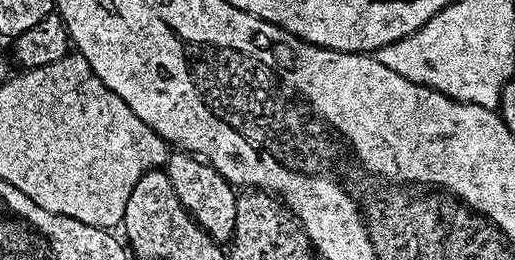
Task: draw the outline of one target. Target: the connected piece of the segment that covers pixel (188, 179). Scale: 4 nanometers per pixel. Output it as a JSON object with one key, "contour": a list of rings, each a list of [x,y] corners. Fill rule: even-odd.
{"contour":[[[173,150],[169,153],[169,161],[164,166],[169,181],[172,182],[172,189],[176,197],[197,225],[201,226],[208,236],[220,244],[228,243],[235,231],[235,219],[237,211],[236,189],[218,174],[217,171],[204,160],[189,152]]]}

